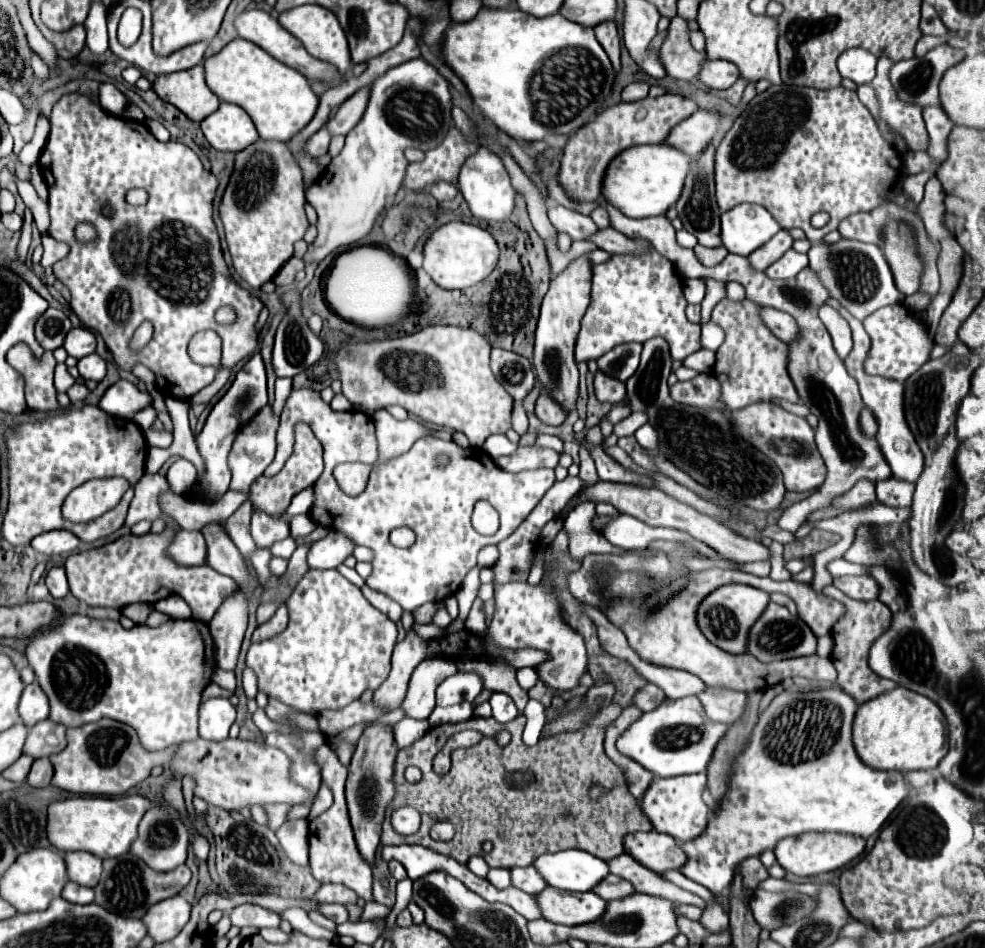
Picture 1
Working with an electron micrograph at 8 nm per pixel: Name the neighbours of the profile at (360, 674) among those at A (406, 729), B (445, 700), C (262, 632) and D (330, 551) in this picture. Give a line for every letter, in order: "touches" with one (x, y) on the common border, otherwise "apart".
A: apart
B: apart
C: touches (281, 631)
D: touches (323, 569)

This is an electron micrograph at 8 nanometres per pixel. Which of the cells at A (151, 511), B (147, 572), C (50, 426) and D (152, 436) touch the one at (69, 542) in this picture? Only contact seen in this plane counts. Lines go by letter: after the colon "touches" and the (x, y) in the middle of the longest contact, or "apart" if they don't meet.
A: apart
B: touches (71, 553)
C: touches (57, 530)
D: apart

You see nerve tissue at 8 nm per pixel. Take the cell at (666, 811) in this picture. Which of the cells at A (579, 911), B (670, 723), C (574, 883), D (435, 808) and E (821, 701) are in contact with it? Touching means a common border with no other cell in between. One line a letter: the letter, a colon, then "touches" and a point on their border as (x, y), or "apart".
A: apart
B: touches (680, 774)
C: apart
D: touches (646, 816)
E: touches (702, 834)

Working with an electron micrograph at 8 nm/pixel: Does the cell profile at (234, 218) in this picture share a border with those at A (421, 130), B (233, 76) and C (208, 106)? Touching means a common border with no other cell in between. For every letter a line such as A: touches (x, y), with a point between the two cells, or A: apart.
A: touches (304, 195)
B: touches (273, 139)
C: apart

